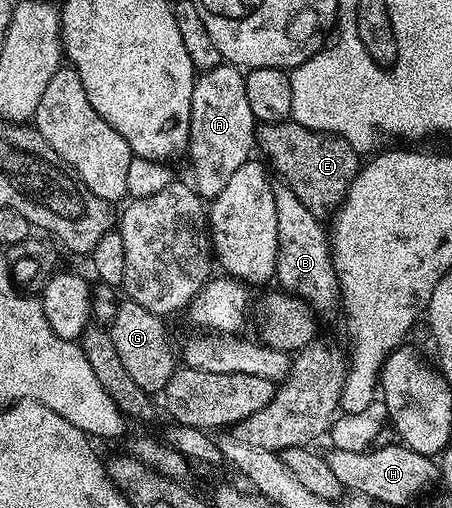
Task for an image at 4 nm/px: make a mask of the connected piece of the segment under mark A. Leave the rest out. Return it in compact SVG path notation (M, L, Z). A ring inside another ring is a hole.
M222 62L193 81L187 183L201 199L212 202L230 181L231 174L251 160L252 152L255 152L255 121L247 102L242 69Z

